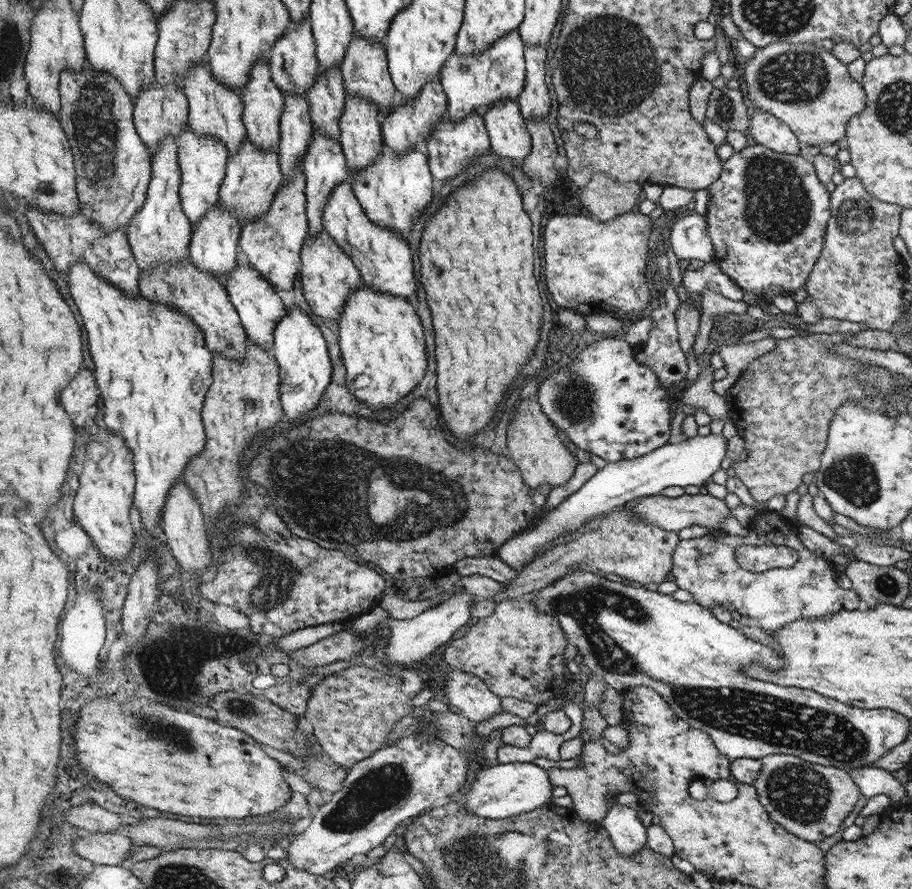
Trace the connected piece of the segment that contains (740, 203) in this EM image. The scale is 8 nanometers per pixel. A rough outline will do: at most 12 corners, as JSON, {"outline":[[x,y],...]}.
{"outline":[[749,146],[705,212],[713,264],[771,304],[823,252],[803,154]]}

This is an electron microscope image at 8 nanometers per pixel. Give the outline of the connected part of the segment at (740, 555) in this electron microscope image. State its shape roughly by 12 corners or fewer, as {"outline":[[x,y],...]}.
{"outline":[[741,546],[737,564],[753,574],[793,568],[797,550]]}

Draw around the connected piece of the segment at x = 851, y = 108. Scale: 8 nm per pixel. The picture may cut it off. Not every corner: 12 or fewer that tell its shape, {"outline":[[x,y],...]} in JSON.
{"outline":[[821,44],[757,48],[749,100],[801,146],[843,144],[867,94]]}

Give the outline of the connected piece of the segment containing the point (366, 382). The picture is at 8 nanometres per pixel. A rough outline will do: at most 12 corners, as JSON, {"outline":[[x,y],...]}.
{"outline":[[361,286],[339,328],[347,392],[393,408],[425,374],[407,300]]}

